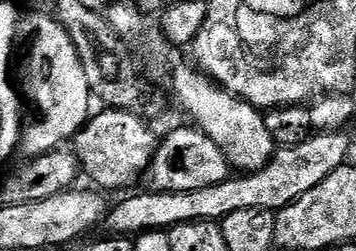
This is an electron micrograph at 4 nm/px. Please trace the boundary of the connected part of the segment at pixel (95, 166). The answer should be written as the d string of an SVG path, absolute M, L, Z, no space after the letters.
M103 108L102 113L95 112L90 120L83 125L82 130L72 138L72 152L78 158L81 172L91 177L93 184L99 190L106 189L126 189L134 180L141 178L145 174L146 168L150 165L150 160L154 158L154 152L158 149L160 140L159 134L154 134L148 126L141 120L137 113L120 111L119 109Z

